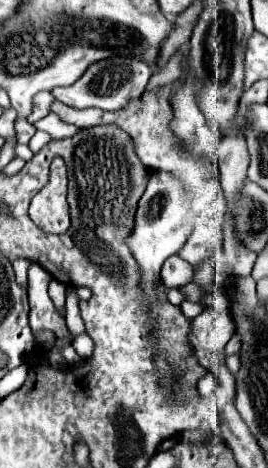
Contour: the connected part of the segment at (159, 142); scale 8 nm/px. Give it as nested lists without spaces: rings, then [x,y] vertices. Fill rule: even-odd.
[[[175,80],[167,86],[155,88],[151,92],[143,92],[141,98],[135,98],[135,102],[129,102],[123,110],[117,112],[101,112],[99,108],[85,108],[85,110],[75,110],[71,106],[65,106],[63,102],[53,102],[51,112],[55,112],[63,122],[73,124],[77,128],[89,128],[95,124],[117,124],[121,126],[135,142],[135,150],[141,158],[141,162],[149,170],[167,170],[175,174],[181,182],[189,184],[195,194],[203,194],[203,200],[223,200],[223,190],[219,186],[219,170],[215,170],[215,160],[209,158],[191,158],[191,154],[183,154],[179,146],[175,146],[175,134],[171,134],[171,94],[183,86],[181,80]]]

